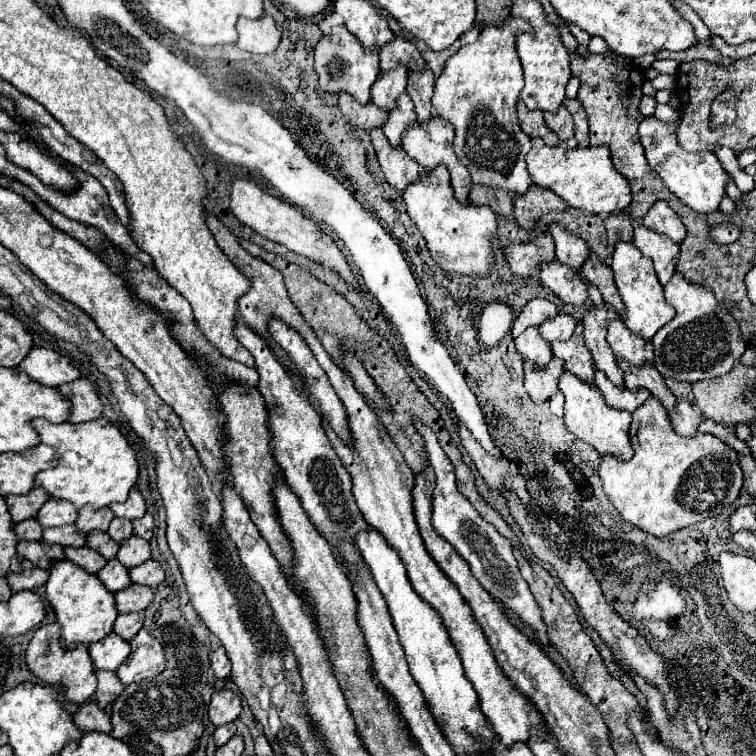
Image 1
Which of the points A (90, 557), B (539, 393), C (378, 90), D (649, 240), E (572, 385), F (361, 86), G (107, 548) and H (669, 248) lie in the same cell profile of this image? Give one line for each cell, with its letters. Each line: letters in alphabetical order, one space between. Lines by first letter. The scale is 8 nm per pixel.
A
B
C
D H
E
F
G

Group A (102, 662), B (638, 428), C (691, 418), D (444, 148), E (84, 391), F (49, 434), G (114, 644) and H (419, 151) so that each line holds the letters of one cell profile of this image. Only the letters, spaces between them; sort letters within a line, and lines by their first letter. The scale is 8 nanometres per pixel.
A G
B
C
D H
E
F

